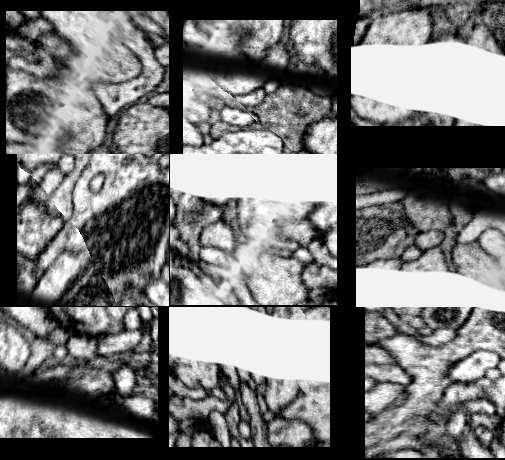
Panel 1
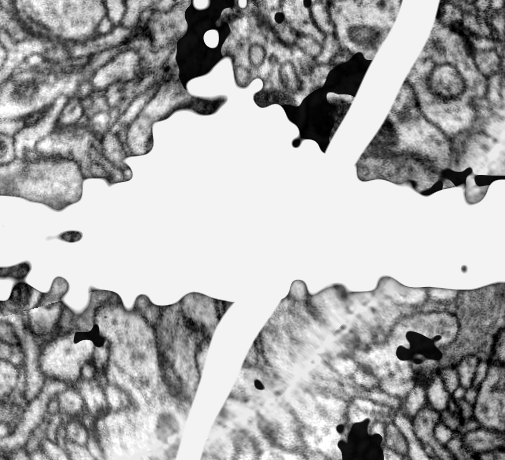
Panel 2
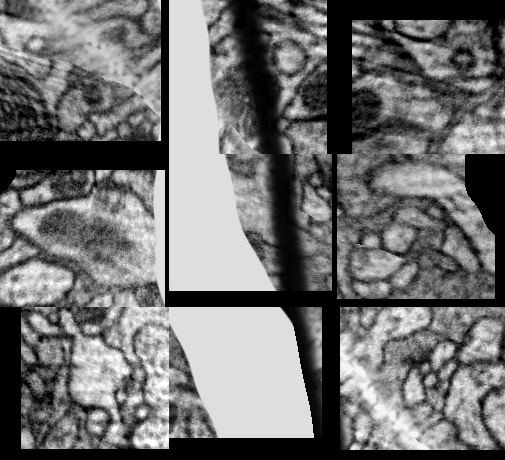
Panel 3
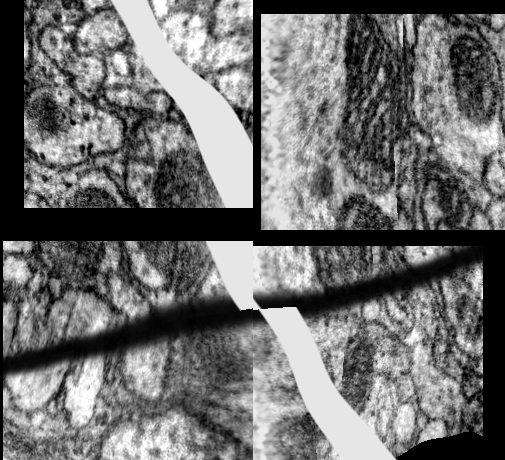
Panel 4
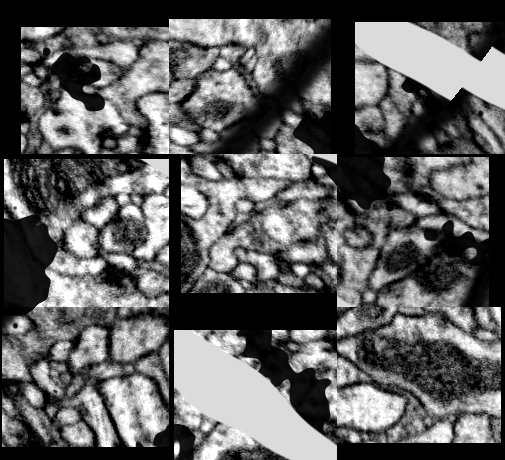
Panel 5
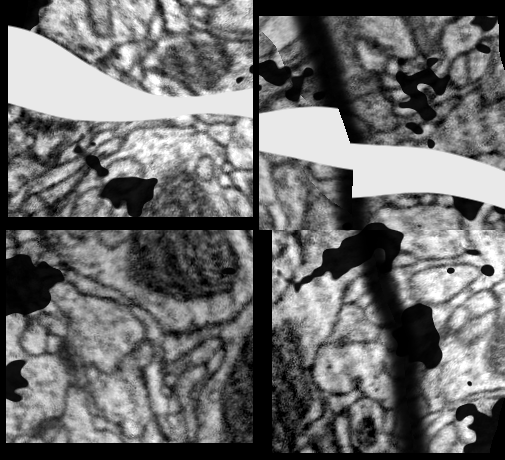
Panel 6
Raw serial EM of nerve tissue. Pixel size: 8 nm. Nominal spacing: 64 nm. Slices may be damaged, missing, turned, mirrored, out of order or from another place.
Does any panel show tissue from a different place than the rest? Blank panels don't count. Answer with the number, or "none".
4

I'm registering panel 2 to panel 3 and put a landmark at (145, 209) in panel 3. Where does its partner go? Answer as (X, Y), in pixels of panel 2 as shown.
(83, 170)

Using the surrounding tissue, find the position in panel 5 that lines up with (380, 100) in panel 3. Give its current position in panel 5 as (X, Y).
(428, 250)

